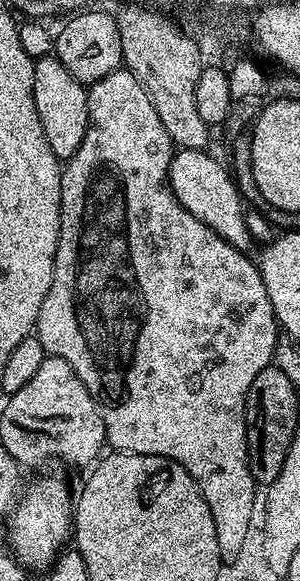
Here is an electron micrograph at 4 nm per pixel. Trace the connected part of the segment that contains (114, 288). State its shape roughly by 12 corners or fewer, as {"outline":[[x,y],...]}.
{"outline":[[114,69],[61,172],[34,336],[106,444],[251,533],[259,266],[167,184]]}

